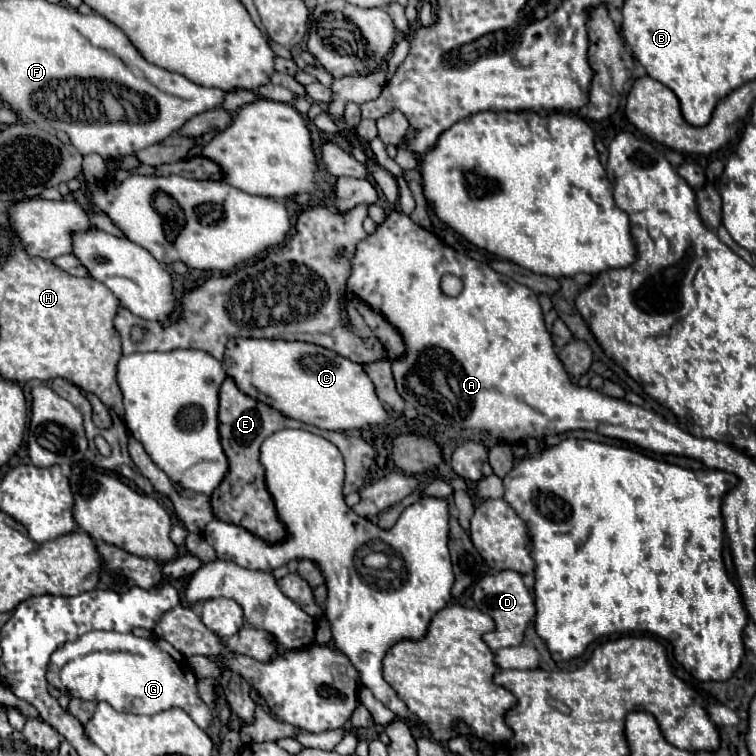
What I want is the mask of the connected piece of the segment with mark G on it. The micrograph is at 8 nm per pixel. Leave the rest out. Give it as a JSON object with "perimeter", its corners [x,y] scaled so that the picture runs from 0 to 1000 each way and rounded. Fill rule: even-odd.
{"perimeter":[[[123,833],[99,849],[75,857],[65,873],[62,902],[81,918],[118,929],[142,929],[155,942],[210,944],[224,937],[239,937],[255,947],[263,963],[282,955],[276,937],[261,915],[261,897],[245,868],[213,844],[181,844],[176,839]]]}

